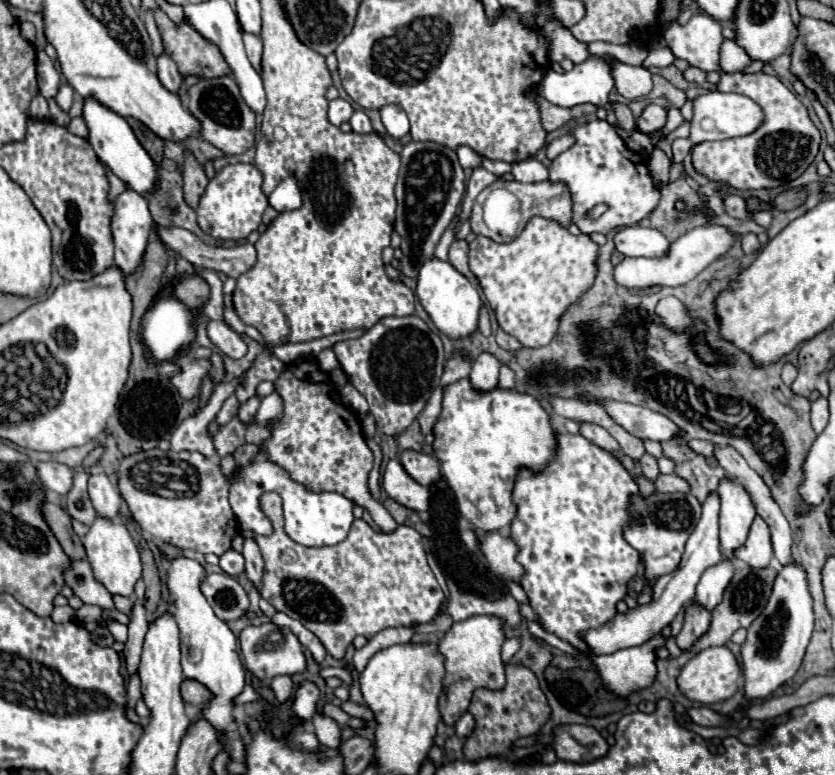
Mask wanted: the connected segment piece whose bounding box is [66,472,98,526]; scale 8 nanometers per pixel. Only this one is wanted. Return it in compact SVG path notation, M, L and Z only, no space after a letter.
M76 472L74 476L74 484L70 488L70 492L66 494L68 498L68 512L72 518L76 518L78 522L84 522L84 524L92 524L96 520L96 510L88 498L88 492L86 492L86 486L88 486L88 476L90 472Z

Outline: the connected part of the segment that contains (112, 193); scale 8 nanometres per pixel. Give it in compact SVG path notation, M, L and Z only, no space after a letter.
M106 166L106 172L108 172L108 180L110 180L108 200L114 201L116 196L118 196L118 194L120 194L120 192L126 188L126 184L124 184L124 182L122 182L122 180L120 180L120 178L118 178L118 176L116 176L116 174L114 174L114 172L112 172L108 166Z

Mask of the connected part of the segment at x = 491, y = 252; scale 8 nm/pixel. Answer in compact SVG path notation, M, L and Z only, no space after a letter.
M534 216L522 234L506 244L476 236L468 244L468 264L478 278L498 326L526 348L550 344L560 318L594 284L600 246L588 234L570 234L568 228L542 216Z

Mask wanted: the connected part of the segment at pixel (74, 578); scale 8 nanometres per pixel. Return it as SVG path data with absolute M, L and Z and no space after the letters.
M70 560L70 564L64 568L64 584L72 588L72 592L84 604L96 604L100 608L114 608L112 596L106 592L102 584L96 582L96 578L92 576L92 568L86 560Z

